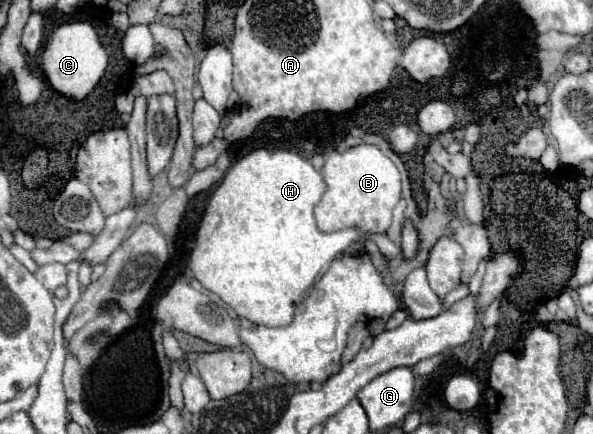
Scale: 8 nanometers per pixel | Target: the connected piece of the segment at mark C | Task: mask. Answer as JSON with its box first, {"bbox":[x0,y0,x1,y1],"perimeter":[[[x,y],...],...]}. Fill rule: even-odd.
{"bbox":[41,23,109,99],"perimeter":[[[65,23],[51,33],[41,59],[43,59],[41,69],[45,71],[55,91],[71,99],[83,99],[87,93],[93,91],[93,87],[103,77],[109,57],[101,47],[95,29],[89,23]]]}

